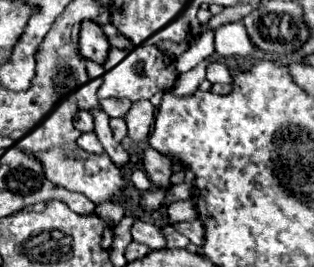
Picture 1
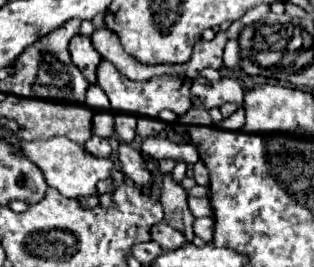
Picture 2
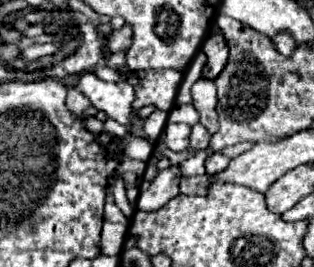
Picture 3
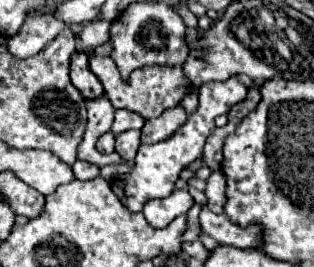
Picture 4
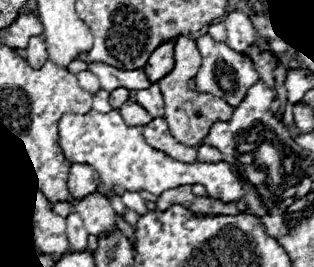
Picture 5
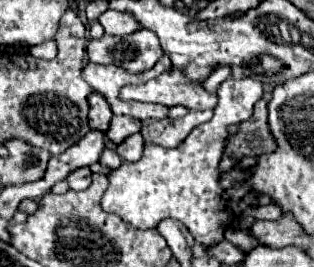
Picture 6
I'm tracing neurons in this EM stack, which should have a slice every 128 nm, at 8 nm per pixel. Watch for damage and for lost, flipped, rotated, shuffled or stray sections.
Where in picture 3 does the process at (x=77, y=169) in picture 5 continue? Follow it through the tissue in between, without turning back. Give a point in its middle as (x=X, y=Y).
(x=166, y=184)

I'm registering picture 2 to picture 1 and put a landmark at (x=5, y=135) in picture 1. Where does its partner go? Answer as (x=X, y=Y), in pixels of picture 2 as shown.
(x=0, y=118)

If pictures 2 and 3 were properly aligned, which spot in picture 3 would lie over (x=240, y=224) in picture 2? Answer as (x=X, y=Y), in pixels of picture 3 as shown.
(x=87, y=237)

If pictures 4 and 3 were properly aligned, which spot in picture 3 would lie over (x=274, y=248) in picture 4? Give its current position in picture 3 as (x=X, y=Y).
(x=52, y=253)

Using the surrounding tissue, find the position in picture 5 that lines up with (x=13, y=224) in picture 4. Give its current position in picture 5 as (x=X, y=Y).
(x=11, y=46)

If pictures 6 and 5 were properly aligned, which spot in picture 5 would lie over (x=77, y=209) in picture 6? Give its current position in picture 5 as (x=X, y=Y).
(x=54, y=96)

